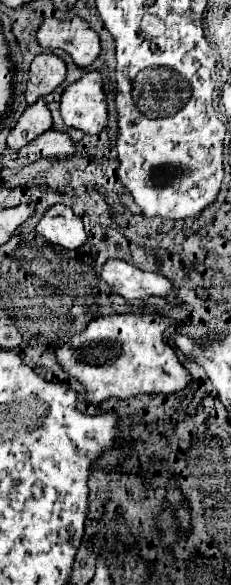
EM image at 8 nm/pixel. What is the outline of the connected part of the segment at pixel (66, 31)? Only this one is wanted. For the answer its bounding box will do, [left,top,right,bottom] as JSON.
[38,16,100,68]

